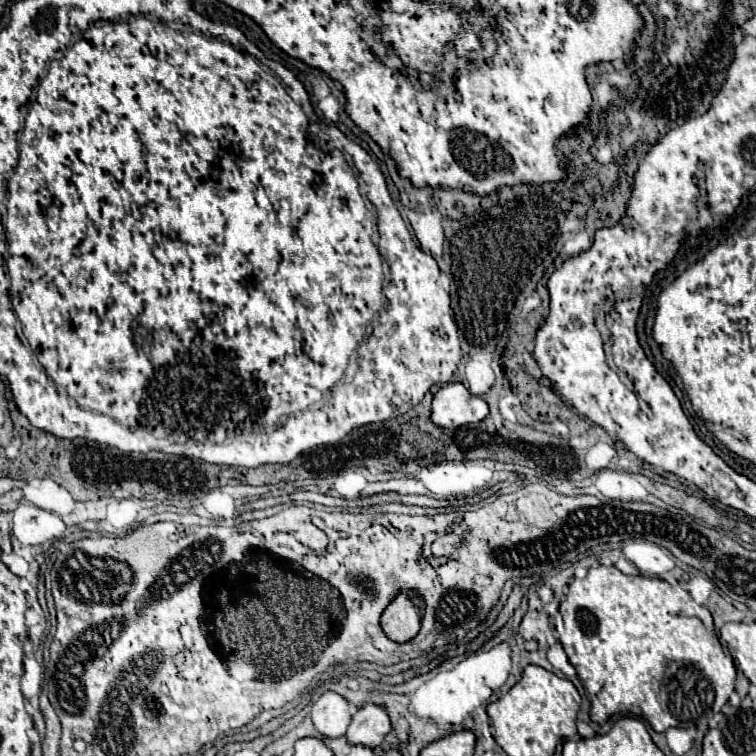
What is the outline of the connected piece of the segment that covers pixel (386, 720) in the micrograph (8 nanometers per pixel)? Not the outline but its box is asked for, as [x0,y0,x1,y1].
[346,703,390,747]

